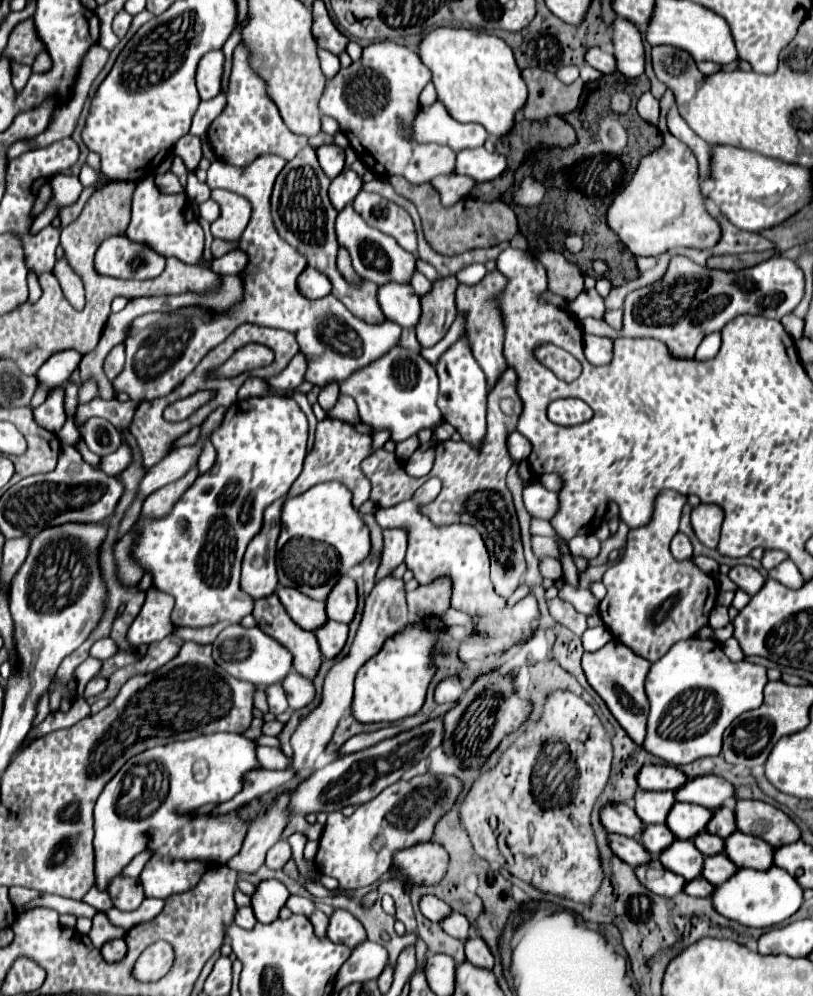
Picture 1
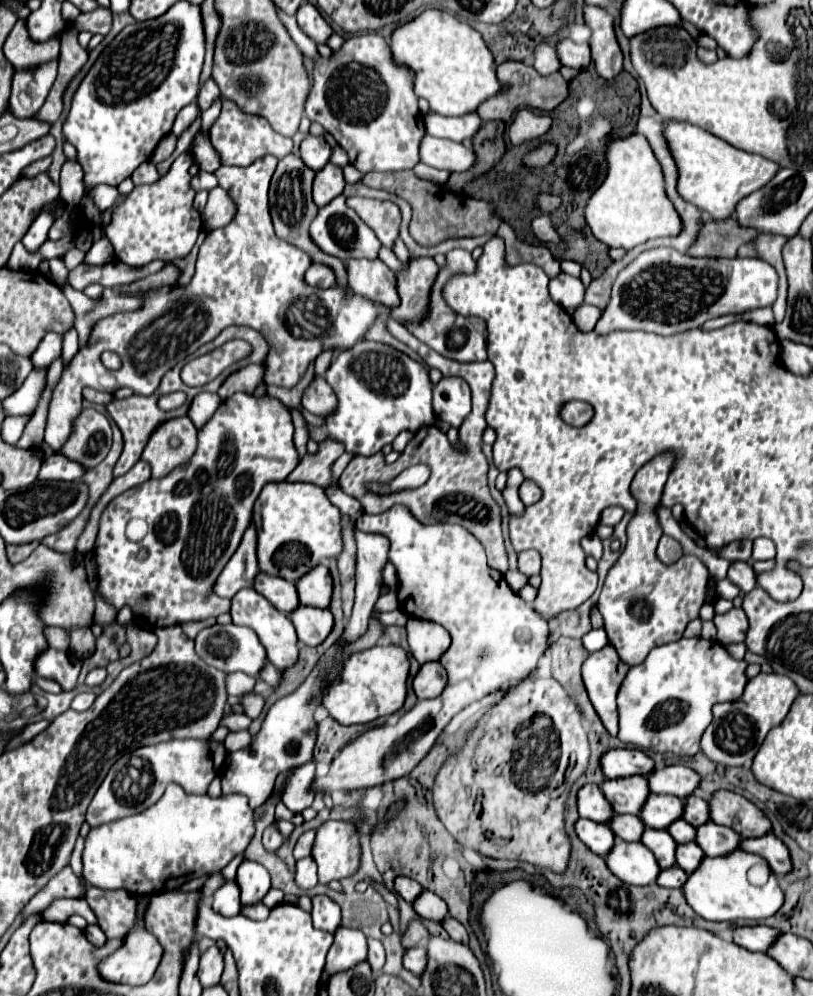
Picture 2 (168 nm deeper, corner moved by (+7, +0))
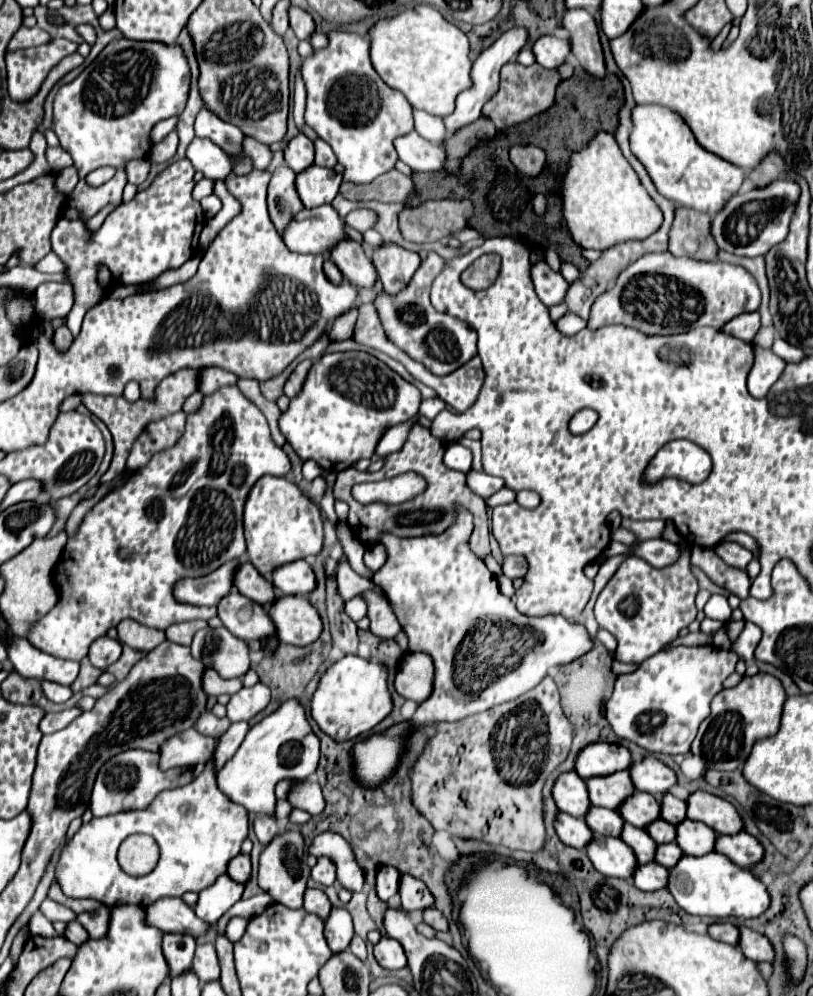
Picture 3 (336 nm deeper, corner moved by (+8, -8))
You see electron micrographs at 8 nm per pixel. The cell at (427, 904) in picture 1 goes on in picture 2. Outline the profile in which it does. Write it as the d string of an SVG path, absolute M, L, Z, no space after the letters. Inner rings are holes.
M395 877L395 891L407 901L407 903L413 903L413 899L421 893L421 885L415 881L415 879L411 879L411 877Z

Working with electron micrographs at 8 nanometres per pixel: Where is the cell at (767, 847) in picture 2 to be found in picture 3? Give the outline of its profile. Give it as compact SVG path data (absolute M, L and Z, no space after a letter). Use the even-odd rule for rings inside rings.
M746 831L738 835L720 835L716 841L716 851L740 867L754 867L764 859L764 847Z

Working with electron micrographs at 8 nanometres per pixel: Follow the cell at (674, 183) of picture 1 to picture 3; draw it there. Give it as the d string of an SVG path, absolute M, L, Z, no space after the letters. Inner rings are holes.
M598 133L588 149L572 155L564 177L564 219L574 241L584 249L604 251L626 239L646 239L664 221L660 207L644 191L636 171L622 155L614 135Z

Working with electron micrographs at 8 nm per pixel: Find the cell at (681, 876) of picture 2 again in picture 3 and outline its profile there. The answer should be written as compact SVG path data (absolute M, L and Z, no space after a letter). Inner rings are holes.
M660 863L640 865L634 873L634 885L640 891L658 891L668 887L668 869L660 867Z

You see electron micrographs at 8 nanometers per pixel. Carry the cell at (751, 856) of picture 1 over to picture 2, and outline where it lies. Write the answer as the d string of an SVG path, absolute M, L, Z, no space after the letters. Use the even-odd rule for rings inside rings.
M707 821L701 827L697 827L695 843L703 849L705 855L717 857L717 855L725 855L725 853L737 849L741 843L741 837L729 827Z

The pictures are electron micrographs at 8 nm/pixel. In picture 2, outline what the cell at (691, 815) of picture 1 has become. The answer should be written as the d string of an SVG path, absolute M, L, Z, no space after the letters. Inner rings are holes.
M649 793L647 801L641 807L639 817L645 827L667 829L669 823L673 823L673 819L681 817L681 805L683 805L683 799L677 799L673 795Z

